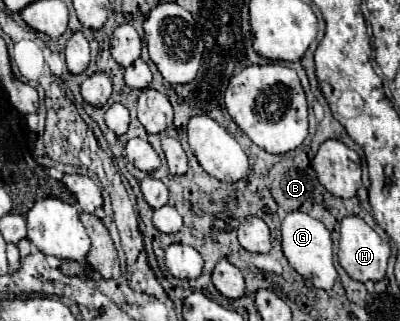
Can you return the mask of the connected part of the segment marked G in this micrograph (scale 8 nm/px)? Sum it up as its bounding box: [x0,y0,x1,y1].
[282,211,338,289]

